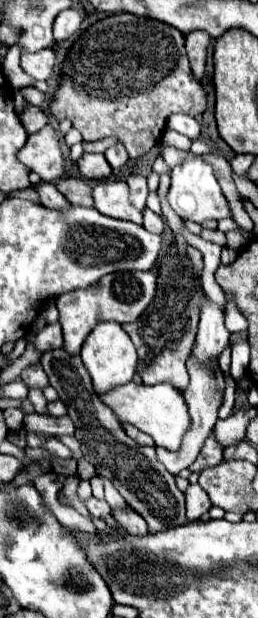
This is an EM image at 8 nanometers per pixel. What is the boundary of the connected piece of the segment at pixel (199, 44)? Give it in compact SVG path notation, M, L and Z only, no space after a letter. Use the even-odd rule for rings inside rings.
M191 31L185 37L185 45L187 45L187 53L189 53L189 63L193 69L193 77L197 77L197 81L201 81L203 71L205 71L205 55L207 55L207 45L211 41L211 37L205 31Z

